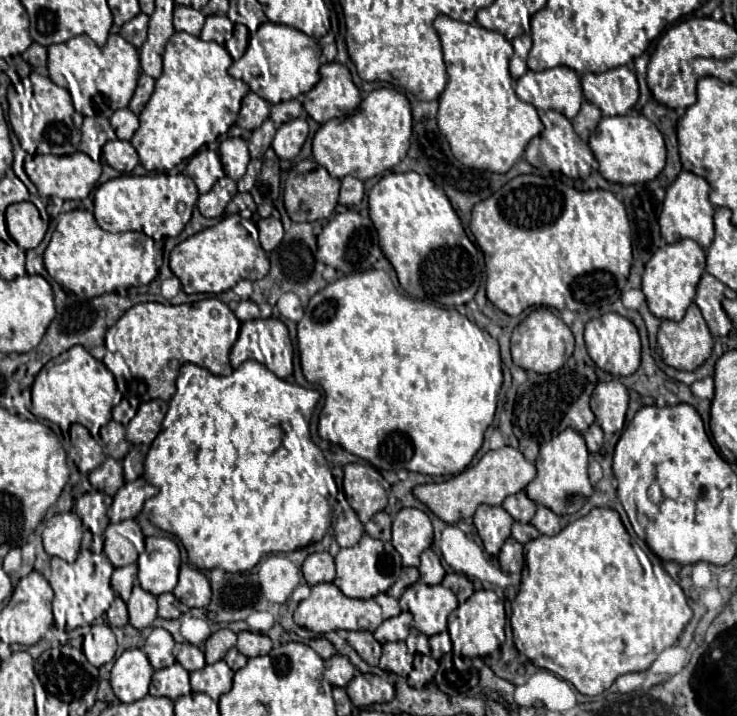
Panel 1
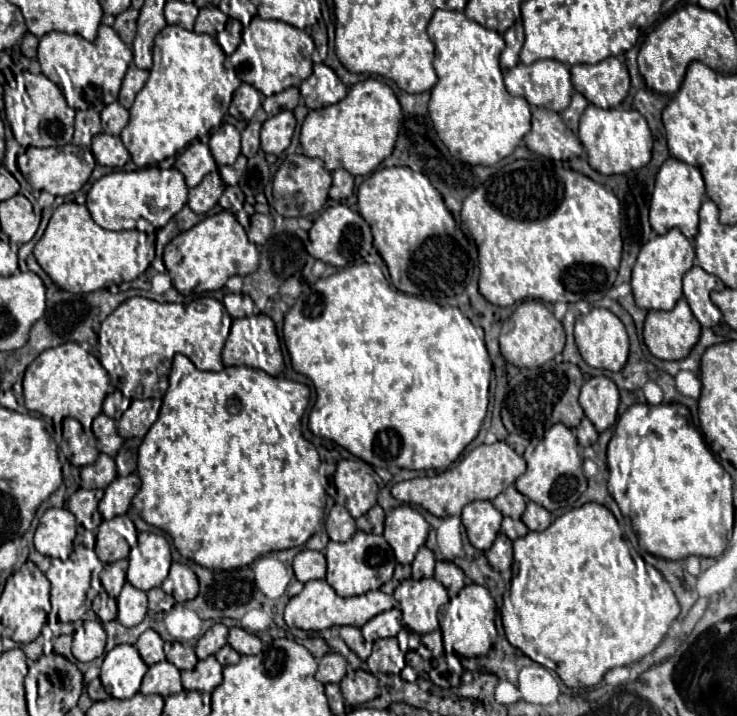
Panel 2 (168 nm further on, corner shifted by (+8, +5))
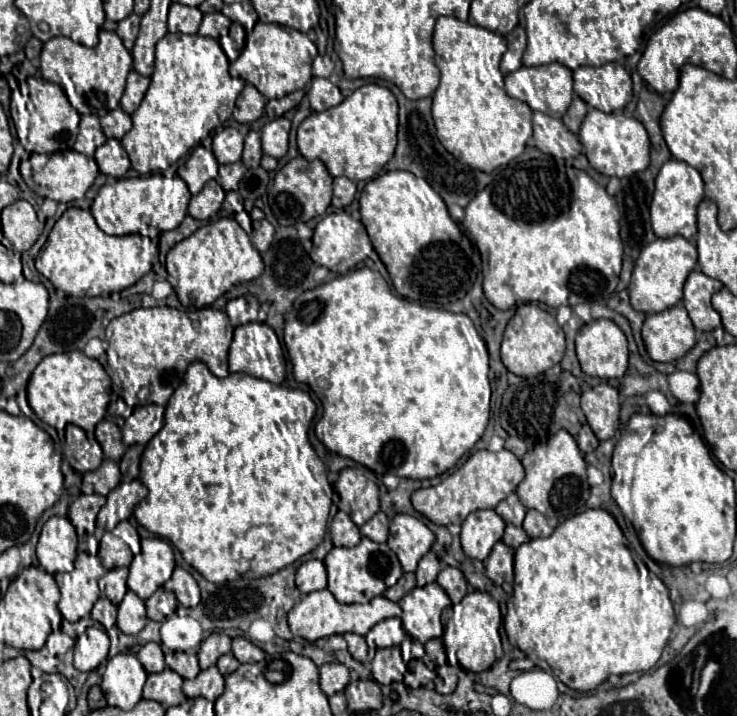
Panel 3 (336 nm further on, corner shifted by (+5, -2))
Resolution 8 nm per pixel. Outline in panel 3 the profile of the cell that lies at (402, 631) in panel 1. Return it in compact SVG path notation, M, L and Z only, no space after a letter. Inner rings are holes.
M392 617L392 619L384 619L380 621L378 625L374 625L370 629L370 633L366 635L366 643L376 649L380 647L394 647L394 645L400 645L402 639L406 637L406 631L402 627L402 621Z

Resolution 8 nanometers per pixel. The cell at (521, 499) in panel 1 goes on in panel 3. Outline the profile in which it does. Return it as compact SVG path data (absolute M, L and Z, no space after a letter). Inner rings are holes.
M510 493L504 501L500 501L494 511L498 511L498 515L506 523L522 527L522 521L524 521L524 515L526 515L526 507L520 503L520 499L518 499L516 493Z

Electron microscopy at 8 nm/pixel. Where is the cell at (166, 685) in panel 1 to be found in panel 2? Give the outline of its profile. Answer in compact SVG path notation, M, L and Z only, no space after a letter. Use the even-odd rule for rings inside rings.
M167 660L149 666L141 684L141 694L159 694L163 698L177 694L181 690L183 686L181 686L179 670Z

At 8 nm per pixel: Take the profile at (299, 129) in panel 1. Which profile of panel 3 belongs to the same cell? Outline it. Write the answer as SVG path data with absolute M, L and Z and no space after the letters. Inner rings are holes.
M278 117L262 127L262 151L274 159L280 159L288 151L288 133L290 133L290 121L284 117Z

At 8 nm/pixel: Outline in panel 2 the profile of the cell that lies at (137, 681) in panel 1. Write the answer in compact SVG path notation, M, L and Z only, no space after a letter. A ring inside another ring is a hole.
M119 644L105 654L101 666L101 682L113 698L131 698L139 692L147 664L131 644Z

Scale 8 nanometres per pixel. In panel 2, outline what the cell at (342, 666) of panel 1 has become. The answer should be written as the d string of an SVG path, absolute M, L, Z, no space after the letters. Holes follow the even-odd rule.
M329 652L327 656L323 656L319 660L319 670L315 674L315 678L323 684L329 684L329 682L341 682L341 678L345 676L345 668L347 668L347 662L341 654L335 654L335 652Z

